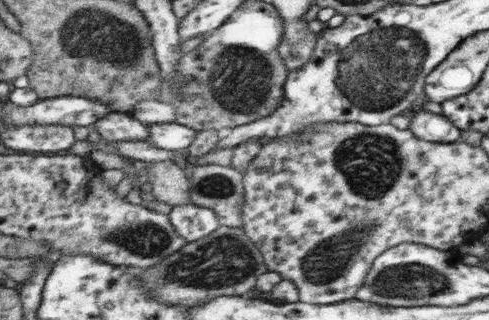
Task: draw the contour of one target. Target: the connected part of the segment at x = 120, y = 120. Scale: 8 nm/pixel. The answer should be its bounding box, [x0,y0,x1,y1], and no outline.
[94,111,151,141]

